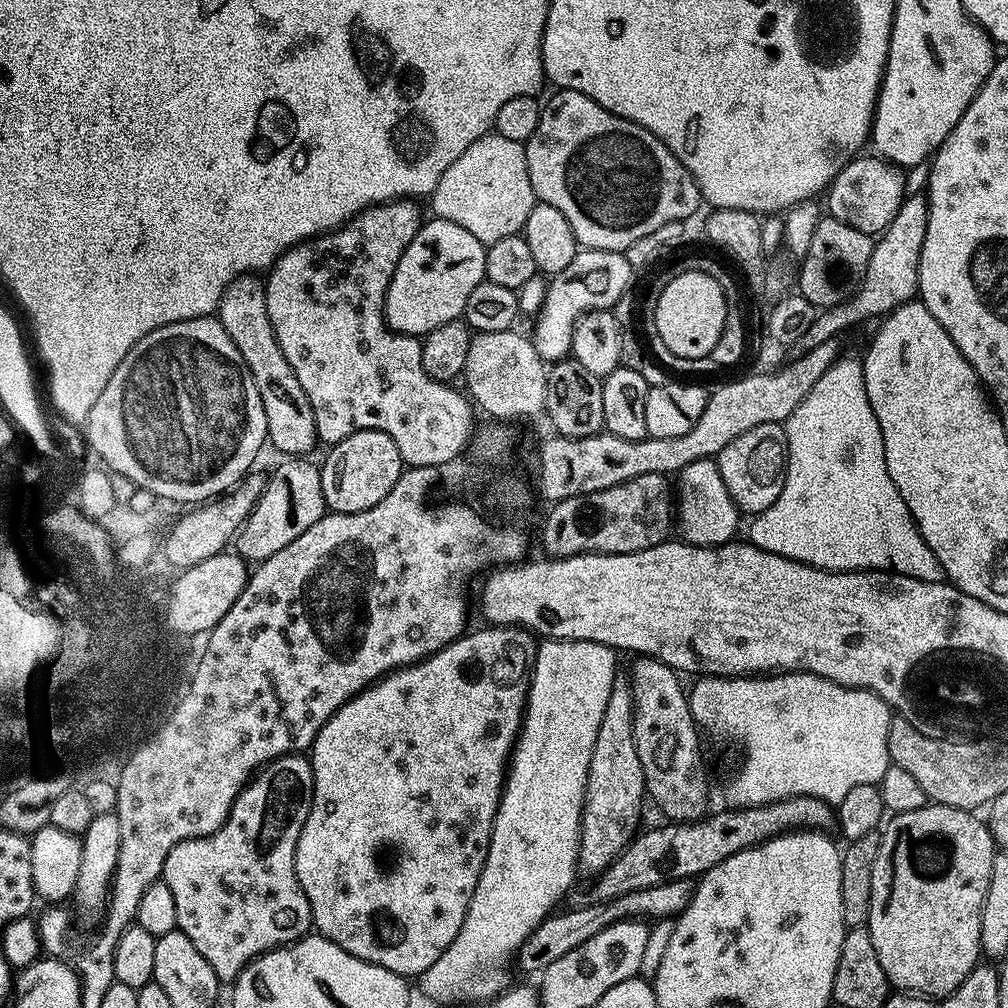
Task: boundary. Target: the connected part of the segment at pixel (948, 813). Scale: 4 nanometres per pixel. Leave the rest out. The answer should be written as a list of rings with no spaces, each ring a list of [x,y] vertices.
[[[931,802],[918,810],[895,813],[883,825],[880,832],[880,845],[878,854],[874,858],[874,870],[872,871],[872,885],[870,886],[870,914],[866,925],[870,938],[874,942],[874,950],[882,970],[886,974],[889,985],[893,989],[905,992],[917,992],[919,996],[943,998],[949,996],[981,963],[982,953],[980,950],[980,907],[986,898],[986,886],[990,882],[990,866],[992,865],[992,853],[994,841],[992,831],[987,823],[980,820],[979,815],[973,814],[967,808],[951,808],[945,804],[933,804]]]

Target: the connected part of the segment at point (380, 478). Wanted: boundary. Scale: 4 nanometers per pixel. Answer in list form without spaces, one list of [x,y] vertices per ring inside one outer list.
[[[355,432],[350,434],[342,442],[331,445],[328,457],[320,468],[320,477],[322,478],[322,490],[324,491],[325,505],[334,512],[361,512],[386,498],[398,482],[402,471],[402,461],[400,451],[394,442],[385,432]]]

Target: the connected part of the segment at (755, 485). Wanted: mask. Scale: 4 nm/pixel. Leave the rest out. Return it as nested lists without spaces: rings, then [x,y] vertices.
[[[763,424],[754,426],[754,430],[746,430],[734,442],[730,442],[715,457],[718,470],[722,474],[722,482],[726,482],[726,490],[730,490],[730,498],[736,503],[741,513],[759,514],[766,511],[775,502],[778,494],[784,489],[784,479],[788,477],[788,437],[785,429],[779,424]]]

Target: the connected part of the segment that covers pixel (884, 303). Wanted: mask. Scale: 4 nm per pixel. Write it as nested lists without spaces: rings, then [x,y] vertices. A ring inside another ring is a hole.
[[[905,195],[902,206],[898,210],[898,214],[894,214],[894,218],[890,222],[890,226],[885,228],[882,235],[873,243],[872,253],[870,254],[870,266],[866,266],[866,274],[864,280],[860,284],[860,289],[852,295],[844,304],[839,304],[833,308],[823,309],[814,318],[814,326],[810,326],[810,330],[806,330],[806,334],[800,339],[798,348],[800,352],[810,350],[814,346],[822,346],[822,342],[827,340],[835,340],[847,328],[854,324],[860,324],[863,320],[868,320],[871,316],[875,318],[883,318],[888,313],[894,311],[899,304],[909,303],[917,295],[920,287],[920,259],[922,258],[922,242],[926,242],[926,222],[928,221],[928,201],[923,195],[912,196]]]

